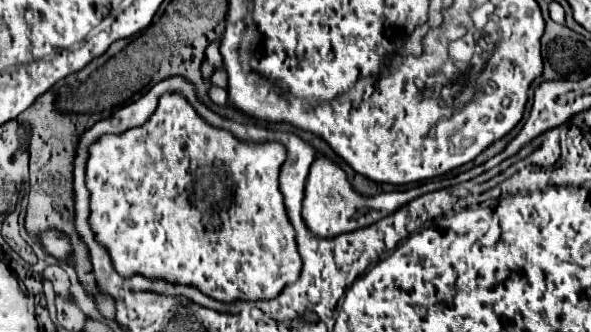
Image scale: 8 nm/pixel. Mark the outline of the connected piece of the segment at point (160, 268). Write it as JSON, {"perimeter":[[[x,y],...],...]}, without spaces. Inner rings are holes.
{"perimeter":[[[167,93],[159,99],[159,107],[145,127],[129,129],[125,135],[105,135],[89,153],[87,185],[91,191],[91,227],[97,239],[107,243],[113,265],[121,275],[131,277],[133,273],[143,273],[175,283],[191,283],[219,301],[271,299],[299,277],[301,257],[295,245],[295,231],[285,213],[283,195],[277,189],[285,147],[277,143],[241,143],[229,131],[207,125],[181,95]],[[203,169],[212,170],[205,175],[201,173]],[[221,173],[229,175],[234,184],[221,182],[224,202],[221,209],[215,211],[205,200],[210,201],[210,195],[220,196],[215,192]],[[187,191],[195,193],[202,208],[189,203]],[[205,215],[211,217],[211,225],[203,223]]]}

